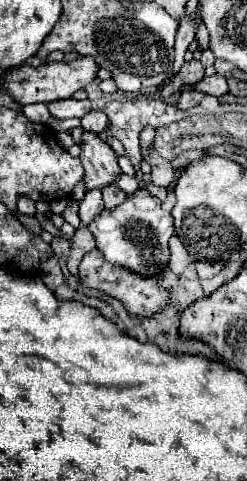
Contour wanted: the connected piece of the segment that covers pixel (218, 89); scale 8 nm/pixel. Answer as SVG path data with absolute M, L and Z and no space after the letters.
M212 75L212 77L204 77L196 87L184 87L184 89L196 89L196 91L202 91L206 95L222 97L228 93L228 83L226 83L226 77Z

